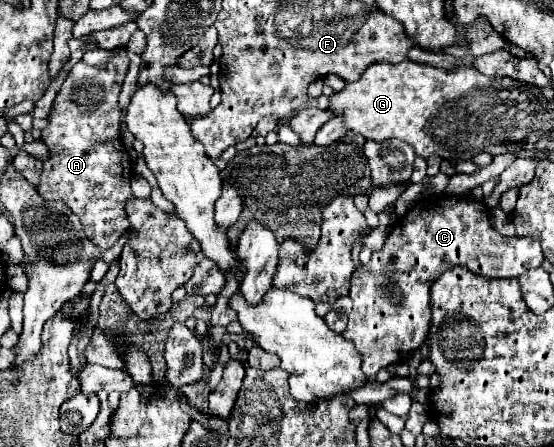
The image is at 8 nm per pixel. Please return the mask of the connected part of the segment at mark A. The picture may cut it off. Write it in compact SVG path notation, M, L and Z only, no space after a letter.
M124 48L114 50L114 54L98 66L88 66L80 60L66 76L40 138L48 146L50 158L44 162L38 194L44 200L64 202L80 218L86 238L102 250L110 250L128 230L124 200L132 198L132 166L120 142L118 108L118 94L128 64L130 58Z

